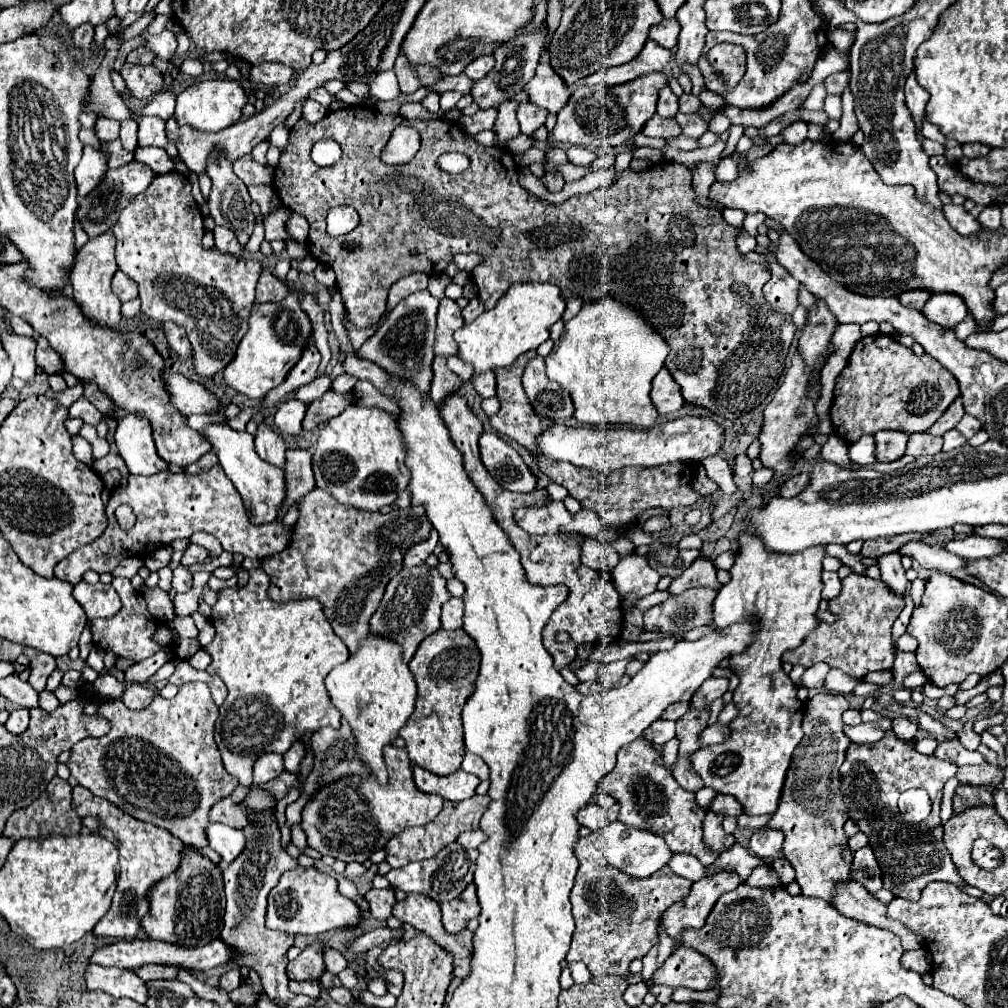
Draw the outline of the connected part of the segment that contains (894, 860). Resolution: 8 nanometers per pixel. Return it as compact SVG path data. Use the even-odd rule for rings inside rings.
M892 732L892 734L886 734L886 738L882 738L882 740L874 742L874 744L870 744L870 746L854 746L854 744L850 744L850 746L848 746L848 750L846 750L846 760L844 760L844 764L840 766L840 776L842 776L842 786L840 786L840 790L842 790L842 794L844 794L844 798L846 798L848 814L850 814L850 818L852 818L852 820L858 824L860 832L864 832L864 834L870 838L870 846L872 846L872 850L874 850L876 858L878 858L878 864L880 864L880 868L882 868L882 882L884 882L884 888L886 888L886 890L890 890L890 892L894 892L894 896L908 898L908 900L918 900L918 898L920 898L920 892L922 892L922 890L924 890L924 888L926 888L930 882L934 882L934 880L948 880L950 884L954 884L954 886L958 886L958 888L964 888L964 886L968 886L968 884L966 884L966 882L960 878L960 874L958 874L958 870L956 870L956 866L954 866L954 862L952 862L952 858L950 858L950 854L948 854L948 850L946 850L946 846L944 846L944 840L942 840L942 836L944 836L944 830L942 830L942 820L940 820L942 788L944 788L946 780L950 780L952 776L956 776L956 770L958 770L958 766L956 766L956 764L952 764L952 762L938 760L936 756L924 756L924 754L916 752L914 744L916 744L916 740L902 742L900 738L896 738L896 734L894 734L894 732ZM910 788L922 788L922 790L926 790L926 792L928 792L928 796L930 796L930 800L932 800L932 812L930 812L930 816L928 816L928 818L922 822L922 824L926 826L924 830L898 828L898 826L902 826L902 824L904 824L904 822L902 822L902 818L900 818L900 810L898 810L898 798L900 798L900 794L902 794L904 790L910 790Z

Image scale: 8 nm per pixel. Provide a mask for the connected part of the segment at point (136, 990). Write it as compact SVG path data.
M90 964L84 974L88 990L102 990L114 998L130 998L138 1004L146 1002L146 984L134 972L114 970L98 964Z

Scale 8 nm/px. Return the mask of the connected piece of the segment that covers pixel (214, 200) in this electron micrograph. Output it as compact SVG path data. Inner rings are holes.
M214 150L214 154L210 154L210 162L208 162L206 172L212 178L212 190L210 190L210 196L208 196L208 212L210 212L210 216L214 218L214 222L218 226L226 226L226 228L234 230L234 234L238 236L240 244L244 246L248 242L252 230L254 230L254 216L250 212L252 200L250 200L246 184L242 184L242 180L234 174L232 162L226 162L226 156L222 154L222 150Z

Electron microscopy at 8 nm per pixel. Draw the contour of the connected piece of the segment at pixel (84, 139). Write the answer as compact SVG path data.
M82 128L79 132L79 138L81 140L81 142L84 145L89 145L92 146L96 149L98 149L99 151L103 152L104 155L107 158L106 153L104 152L104 149L101 147L101 142L98 139L98 137L96 136L95 132L92 131L93 129L84 129Z

